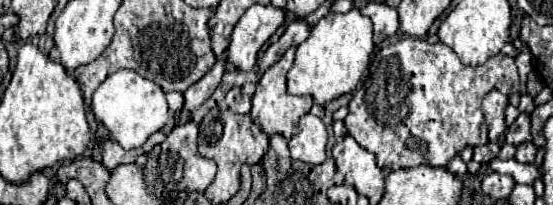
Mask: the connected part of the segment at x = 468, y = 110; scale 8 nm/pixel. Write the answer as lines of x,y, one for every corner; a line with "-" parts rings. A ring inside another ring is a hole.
408,37
378,51
368,79
350,99
344,125
360,147
376,155
382,171
416,167
420,163
448,167
450,159
464,147
488,143
488,125
484,123
480,103
494,87
505,95
519,93
520,79
512,57
498,53
484,65
470,67
460,63
458,55
444,43
430,45
424,39

